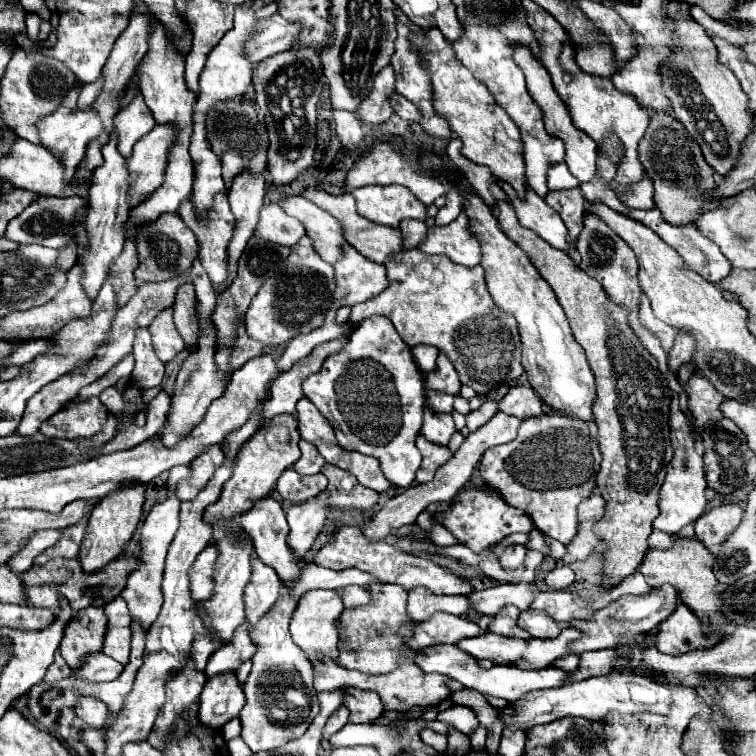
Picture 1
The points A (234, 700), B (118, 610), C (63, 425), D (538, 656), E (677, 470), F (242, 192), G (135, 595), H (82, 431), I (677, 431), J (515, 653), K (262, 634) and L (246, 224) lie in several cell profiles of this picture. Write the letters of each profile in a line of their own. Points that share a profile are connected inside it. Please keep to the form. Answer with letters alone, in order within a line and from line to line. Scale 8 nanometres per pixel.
A
B
C H
D
E I
F L
G
J
K

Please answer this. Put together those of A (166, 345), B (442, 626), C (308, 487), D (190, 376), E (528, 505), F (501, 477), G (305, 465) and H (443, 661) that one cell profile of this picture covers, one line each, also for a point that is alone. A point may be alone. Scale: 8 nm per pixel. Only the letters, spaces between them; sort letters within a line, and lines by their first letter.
A
B
C
D
E F
G
H

